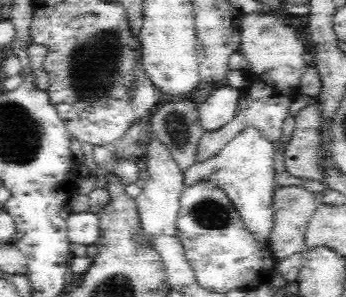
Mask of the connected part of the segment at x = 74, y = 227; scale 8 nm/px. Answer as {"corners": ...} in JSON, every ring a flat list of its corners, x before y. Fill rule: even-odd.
{"corners":[[91,211,83,213,71,213,67,217,67,239,75,245,93,245,99,239,101,227,99,227,99,215]]}

